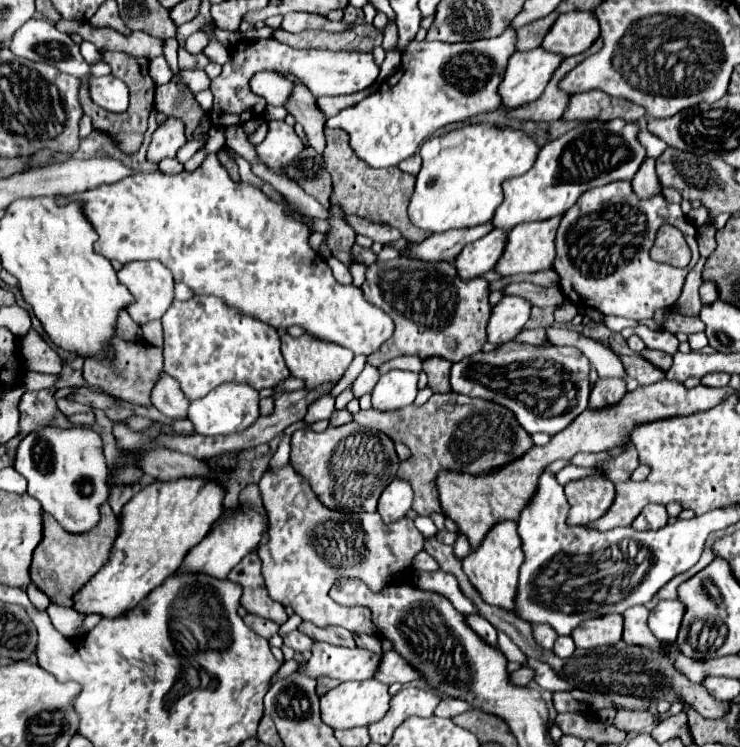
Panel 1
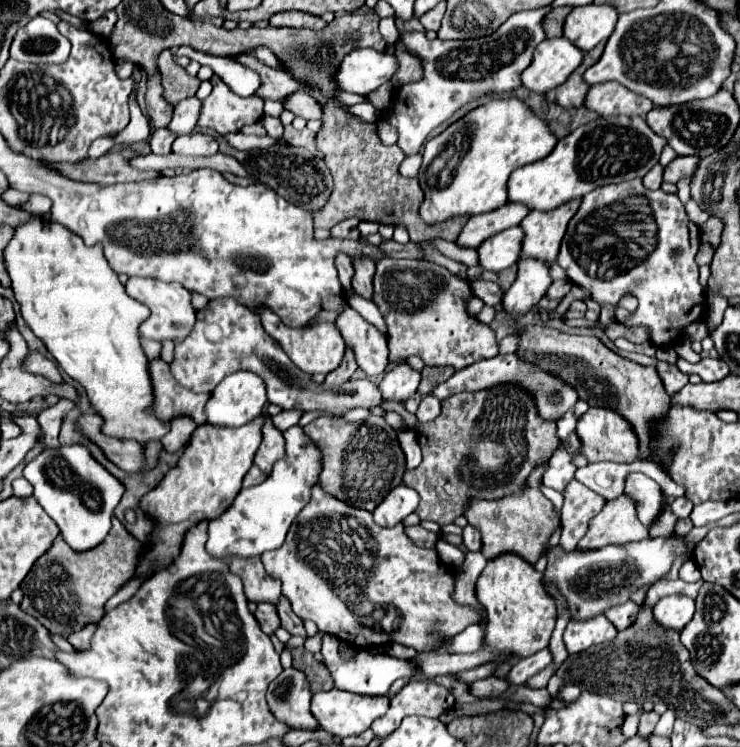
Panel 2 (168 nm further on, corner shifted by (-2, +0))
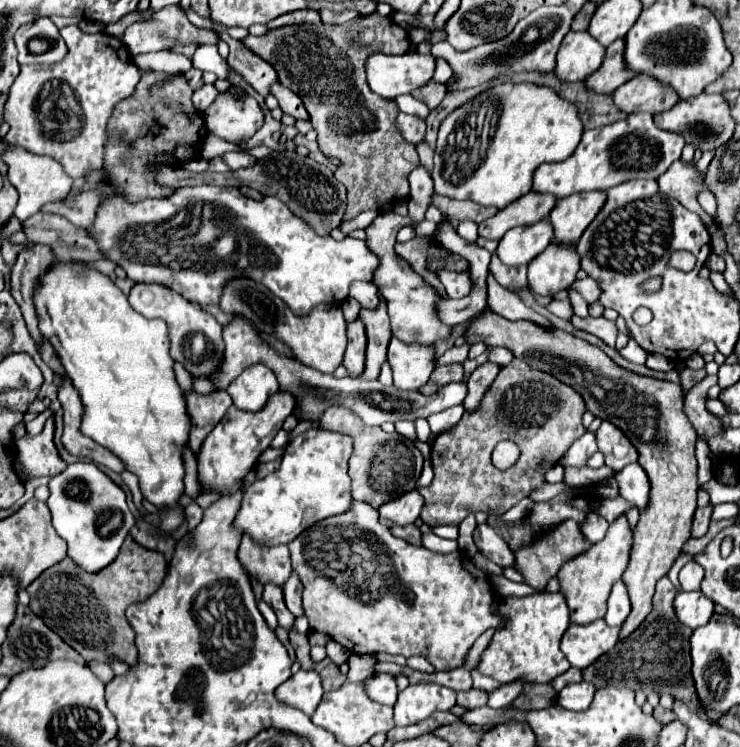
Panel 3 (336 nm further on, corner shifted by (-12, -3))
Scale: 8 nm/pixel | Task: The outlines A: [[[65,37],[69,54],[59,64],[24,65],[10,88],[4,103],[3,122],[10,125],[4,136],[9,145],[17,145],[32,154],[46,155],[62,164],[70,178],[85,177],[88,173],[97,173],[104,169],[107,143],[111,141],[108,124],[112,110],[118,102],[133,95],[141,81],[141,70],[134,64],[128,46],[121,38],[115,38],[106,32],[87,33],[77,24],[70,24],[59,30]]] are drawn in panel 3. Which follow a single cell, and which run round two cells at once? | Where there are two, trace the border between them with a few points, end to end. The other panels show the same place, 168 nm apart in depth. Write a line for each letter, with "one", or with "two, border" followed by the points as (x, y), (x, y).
A: one

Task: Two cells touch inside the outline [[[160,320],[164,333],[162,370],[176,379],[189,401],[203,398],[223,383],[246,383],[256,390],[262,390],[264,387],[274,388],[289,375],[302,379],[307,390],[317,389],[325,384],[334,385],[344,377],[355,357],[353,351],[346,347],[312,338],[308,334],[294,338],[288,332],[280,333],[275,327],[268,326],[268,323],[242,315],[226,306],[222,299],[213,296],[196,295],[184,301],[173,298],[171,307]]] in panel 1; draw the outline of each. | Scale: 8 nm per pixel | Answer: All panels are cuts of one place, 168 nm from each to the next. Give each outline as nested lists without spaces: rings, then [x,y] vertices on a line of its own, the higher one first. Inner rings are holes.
[[[196,295],[184,301],[173,298],[171,307],[160,320],[164,333],[162,370],[176,379],[189,401],[203,398],[223,383],[246,383],[262,390],[264,387],[274,388],[290,375],[281,353],[281,333],[268,323],[226,306],[218,297]]]
[[[288,332],[281,333],[281,353],[289,374],[302,379],[307,390],[317,389],[325,384],[337,384],[355,357],[353,351],[341,345],[315,339],[308,334],[294,338]]]

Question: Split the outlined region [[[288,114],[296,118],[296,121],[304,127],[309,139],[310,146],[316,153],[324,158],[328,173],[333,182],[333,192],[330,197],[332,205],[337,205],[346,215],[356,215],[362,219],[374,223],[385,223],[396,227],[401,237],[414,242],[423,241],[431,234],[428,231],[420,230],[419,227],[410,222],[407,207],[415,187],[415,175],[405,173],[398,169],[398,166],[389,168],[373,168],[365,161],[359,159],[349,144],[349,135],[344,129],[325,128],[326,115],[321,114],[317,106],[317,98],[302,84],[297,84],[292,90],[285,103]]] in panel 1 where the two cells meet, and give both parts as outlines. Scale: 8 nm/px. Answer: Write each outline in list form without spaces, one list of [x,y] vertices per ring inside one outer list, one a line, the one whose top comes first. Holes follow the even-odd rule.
[[[297,84],[292,90],[285,103],[288,114],[296,118],[296,121],[304,127],[304,131],[309,139],[310,146],[316,153],[323,156],[325,151],[325,125],[326,115],[321,114],[321,109],[317,106],[317,98],[302,84]]]
[[[325,128],[325,151],[323,158],[333,182],[333,192],[330,197],[332,205],[337,205],[346,215],[356,215],[374,223],[385,223],[396,227],[401,237],[414,242],[423,241],[431,234],[420,230],[410,222],[407,207],[415,187],[415,175],[405,173],[398,166],[389,168],[373,168],[359,159],[349,144],[349,135],[344,129]]]

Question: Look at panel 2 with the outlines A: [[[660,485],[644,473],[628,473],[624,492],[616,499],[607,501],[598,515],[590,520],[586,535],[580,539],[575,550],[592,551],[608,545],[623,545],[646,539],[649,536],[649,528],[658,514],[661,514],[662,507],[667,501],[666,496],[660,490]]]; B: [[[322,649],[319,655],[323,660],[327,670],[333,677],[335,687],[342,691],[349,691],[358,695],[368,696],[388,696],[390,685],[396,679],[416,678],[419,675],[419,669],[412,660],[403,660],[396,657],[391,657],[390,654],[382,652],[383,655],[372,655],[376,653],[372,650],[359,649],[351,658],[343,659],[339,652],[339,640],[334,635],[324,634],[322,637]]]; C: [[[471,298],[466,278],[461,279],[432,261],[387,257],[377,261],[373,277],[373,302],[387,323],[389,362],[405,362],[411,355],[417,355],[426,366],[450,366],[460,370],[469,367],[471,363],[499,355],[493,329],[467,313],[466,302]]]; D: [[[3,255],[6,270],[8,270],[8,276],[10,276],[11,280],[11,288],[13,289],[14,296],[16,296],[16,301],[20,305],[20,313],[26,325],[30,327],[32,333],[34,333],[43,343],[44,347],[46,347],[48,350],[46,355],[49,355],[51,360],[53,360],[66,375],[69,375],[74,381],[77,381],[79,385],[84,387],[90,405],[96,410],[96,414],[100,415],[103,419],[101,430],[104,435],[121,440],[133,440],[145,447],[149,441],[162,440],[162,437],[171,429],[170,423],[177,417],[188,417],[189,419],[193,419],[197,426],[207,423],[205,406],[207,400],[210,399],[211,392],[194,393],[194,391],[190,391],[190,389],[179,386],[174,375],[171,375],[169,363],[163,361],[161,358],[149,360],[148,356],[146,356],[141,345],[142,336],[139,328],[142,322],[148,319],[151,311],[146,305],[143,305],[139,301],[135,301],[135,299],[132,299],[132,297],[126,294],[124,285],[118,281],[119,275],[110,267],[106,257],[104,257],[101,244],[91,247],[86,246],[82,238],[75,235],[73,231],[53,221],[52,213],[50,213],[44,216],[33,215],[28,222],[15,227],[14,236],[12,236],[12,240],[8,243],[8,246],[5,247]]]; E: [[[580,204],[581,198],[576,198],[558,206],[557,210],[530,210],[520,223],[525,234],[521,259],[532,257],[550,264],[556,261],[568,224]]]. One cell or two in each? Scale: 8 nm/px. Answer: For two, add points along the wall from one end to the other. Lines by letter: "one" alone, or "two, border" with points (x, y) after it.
A: two, border (623, 494), (626, 494), (633, 501), (637, 518), (648, 528)
B: one
C: one
D: two, border (149, 360), (148, 372), (152, 382), (153, 397), (152, 410), (158, 417), (169, 424)
E: one

